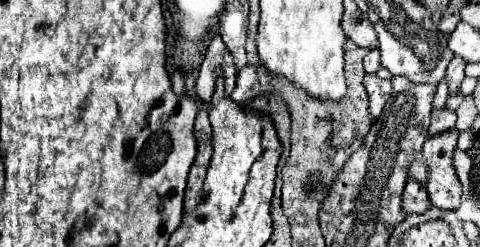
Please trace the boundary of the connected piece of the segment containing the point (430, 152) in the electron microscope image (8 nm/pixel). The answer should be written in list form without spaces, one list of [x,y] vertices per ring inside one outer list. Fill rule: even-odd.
[[[457,129],[429,135],[421,151],[429,169],[429,179],[425,185],[429,199],[433,205],[447,211],[457,209],[461,199],[461,183],[453,169],[453,151],[457,145],[457,137]]]

